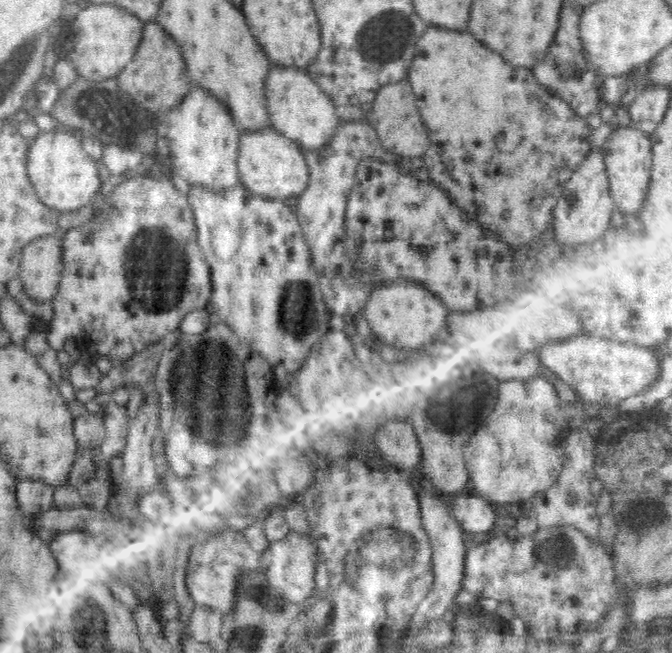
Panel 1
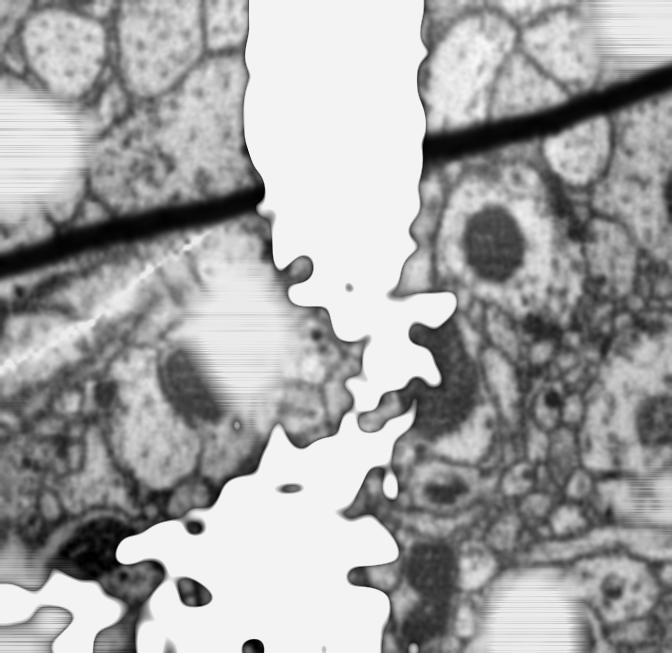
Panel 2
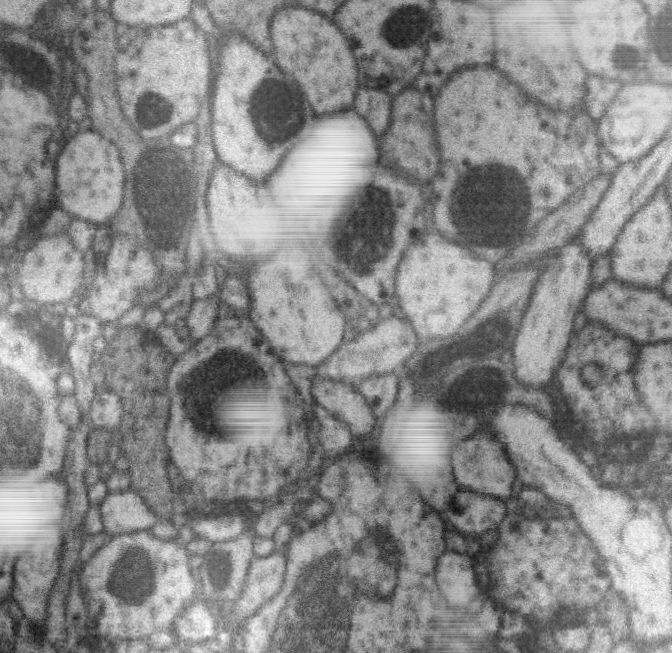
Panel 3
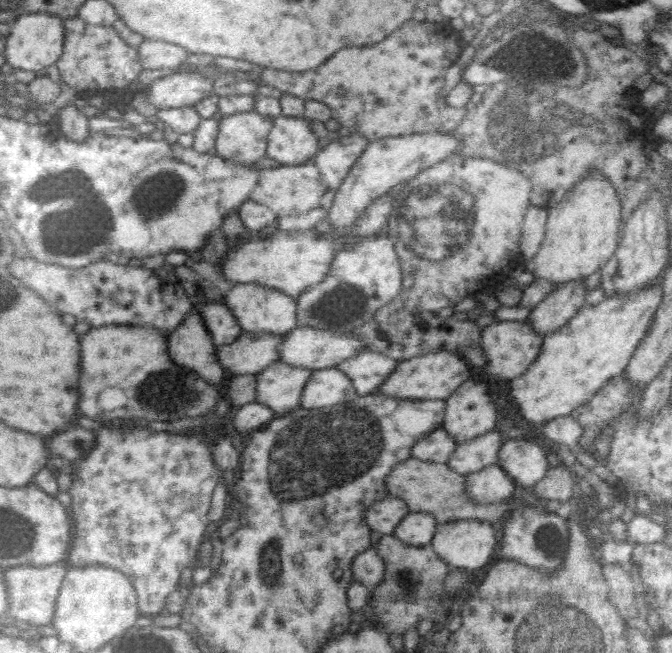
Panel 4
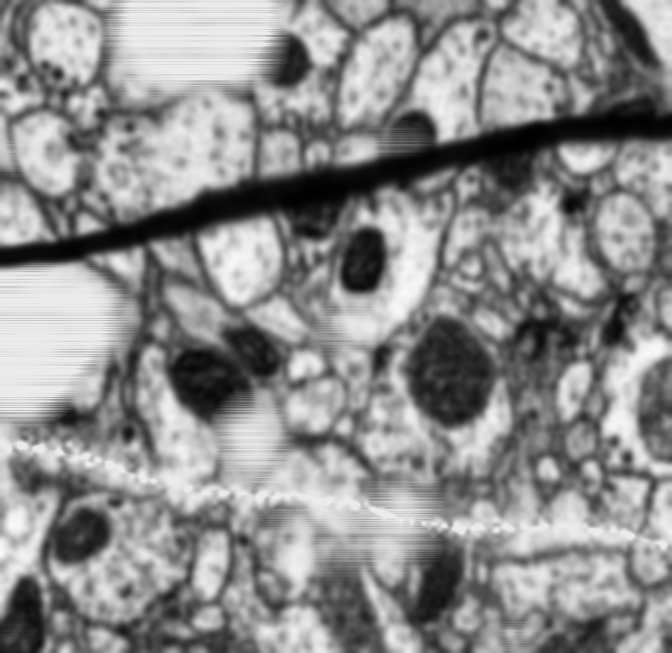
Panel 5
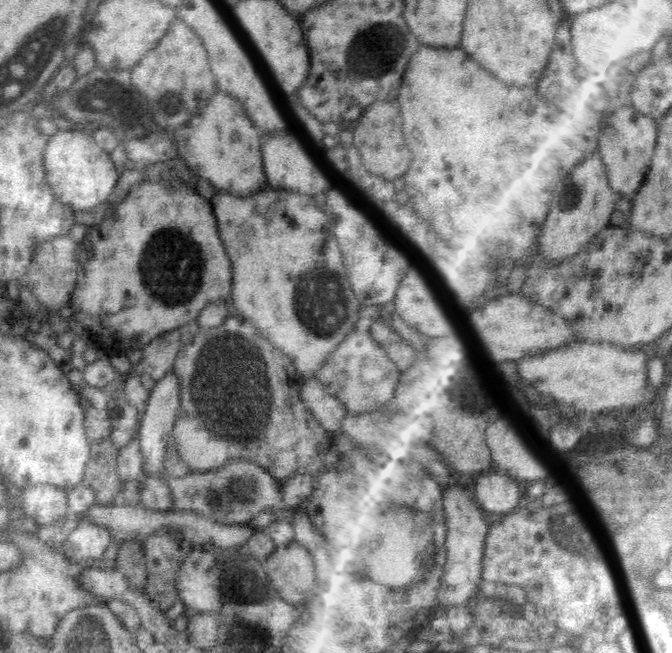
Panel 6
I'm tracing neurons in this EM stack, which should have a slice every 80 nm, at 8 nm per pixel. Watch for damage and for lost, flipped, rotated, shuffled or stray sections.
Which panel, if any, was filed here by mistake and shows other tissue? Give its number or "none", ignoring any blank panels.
4

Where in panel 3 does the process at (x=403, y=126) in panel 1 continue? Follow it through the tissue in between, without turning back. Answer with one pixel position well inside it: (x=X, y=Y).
(x=410, y=140)

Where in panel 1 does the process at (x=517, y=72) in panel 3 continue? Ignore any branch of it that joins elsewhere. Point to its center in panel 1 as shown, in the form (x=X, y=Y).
(x=516, y=12)

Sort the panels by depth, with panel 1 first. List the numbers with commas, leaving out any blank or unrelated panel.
1, 6, 2, 5, 3

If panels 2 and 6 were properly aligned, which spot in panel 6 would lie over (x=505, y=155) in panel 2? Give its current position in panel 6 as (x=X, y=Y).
(x=158, y=187)

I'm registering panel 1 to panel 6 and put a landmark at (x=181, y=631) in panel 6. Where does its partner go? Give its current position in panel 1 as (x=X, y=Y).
(x=183, y=624)

